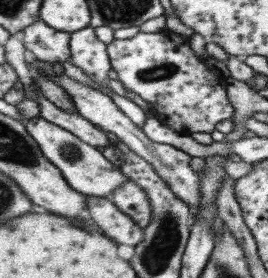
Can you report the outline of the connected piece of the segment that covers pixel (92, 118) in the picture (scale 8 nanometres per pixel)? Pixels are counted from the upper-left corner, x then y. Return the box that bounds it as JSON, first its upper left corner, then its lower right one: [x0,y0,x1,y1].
[27,55,199,217]

